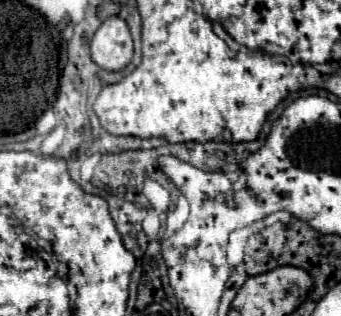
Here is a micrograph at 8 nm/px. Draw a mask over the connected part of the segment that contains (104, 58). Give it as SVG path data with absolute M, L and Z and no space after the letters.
M108 16L96 30L92 42L92 60L104 70L122 70L134 54L128 24L120 16Z

